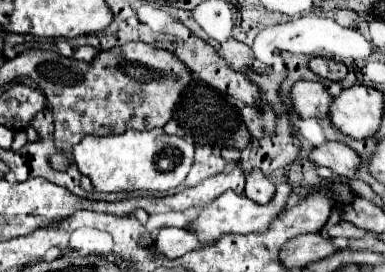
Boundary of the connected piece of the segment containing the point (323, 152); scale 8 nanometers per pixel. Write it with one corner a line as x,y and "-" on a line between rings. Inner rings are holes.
328,141
322,147
316,147
310,153
310,159
316,165
330,167
336,175
342,175
348,179
354,179
356,171
362,165
362,157
354,149
350,149
348,145
342,145
342,143
332,143
332,141

